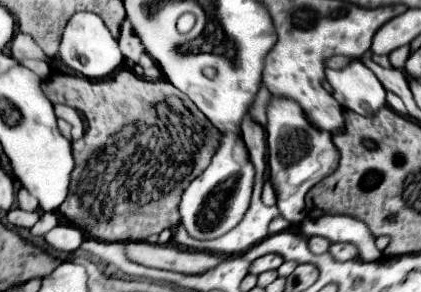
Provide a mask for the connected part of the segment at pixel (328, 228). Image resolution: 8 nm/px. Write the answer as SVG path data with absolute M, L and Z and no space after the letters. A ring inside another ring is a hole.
M323 215L319 219L305 219L301 233L305 237L321 235L329 241L347 241L353 245L359 245L359 257L363 261L377 261L383 257L383 253L375 247L375 239L369 233L367 225L359 219L347 217L347 215Z

